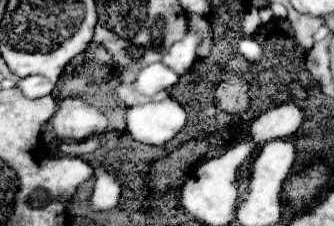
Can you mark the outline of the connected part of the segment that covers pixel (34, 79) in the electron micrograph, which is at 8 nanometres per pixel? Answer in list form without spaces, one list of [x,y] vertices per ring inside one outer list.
[[[30,76],[22,78],[18,82],[18,88],[28,96],[28,98],[40,98],[44,94],[50,94],[54,90],[54,82],[44,80],[44,76]]]

